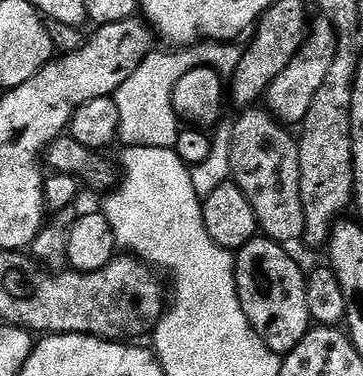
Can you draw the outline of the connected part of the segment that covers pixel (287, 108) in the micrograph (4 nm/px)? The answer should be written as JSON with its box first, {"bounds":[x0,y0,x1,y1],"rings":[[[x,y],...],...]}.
{"bounds":[264,19,338,127],"rings":[[[322,19],[319,22],[318,26],[315,24],[307,32],[298,54],[288,63],[288,67],[284,67],[284,71],[280,71],[276,79],[272,79],[272,87],[264,98],[269,112],[286,127],[301,126],[302,120],[308,115],[308,107],[312,107],[312,99],[316,99],[316,91],[320,91],[324,78],[332,67],[332,59],[336,59],[338,33],[331,21]]]}

